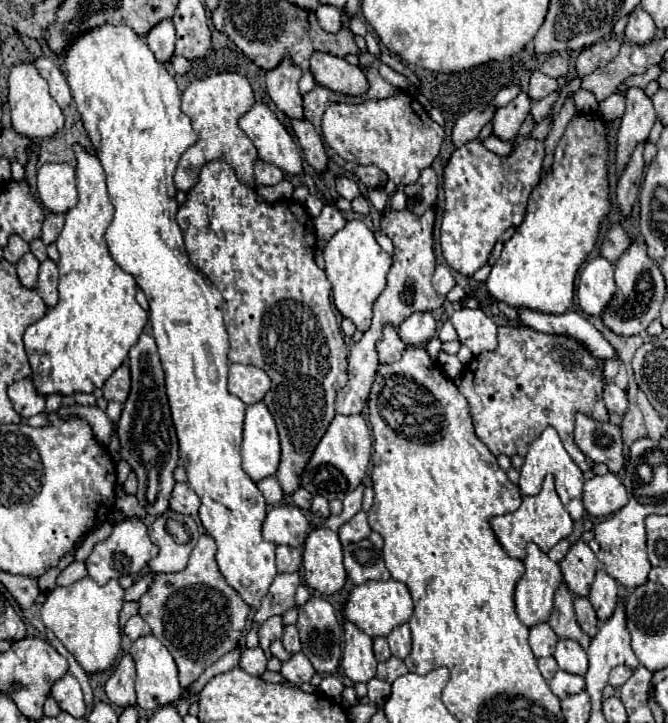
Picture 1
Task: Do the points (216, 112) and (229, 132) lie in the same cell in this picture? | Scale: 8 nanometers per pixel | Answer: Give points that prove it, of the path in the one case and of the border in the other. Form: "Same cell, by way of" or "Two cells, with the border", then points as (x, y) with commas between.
Same cell, by way of (222, 124)

